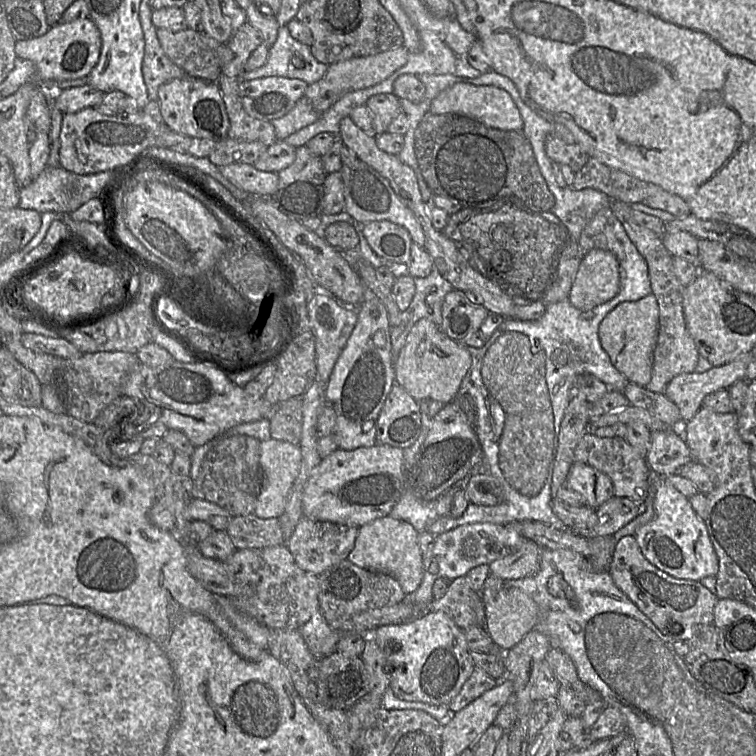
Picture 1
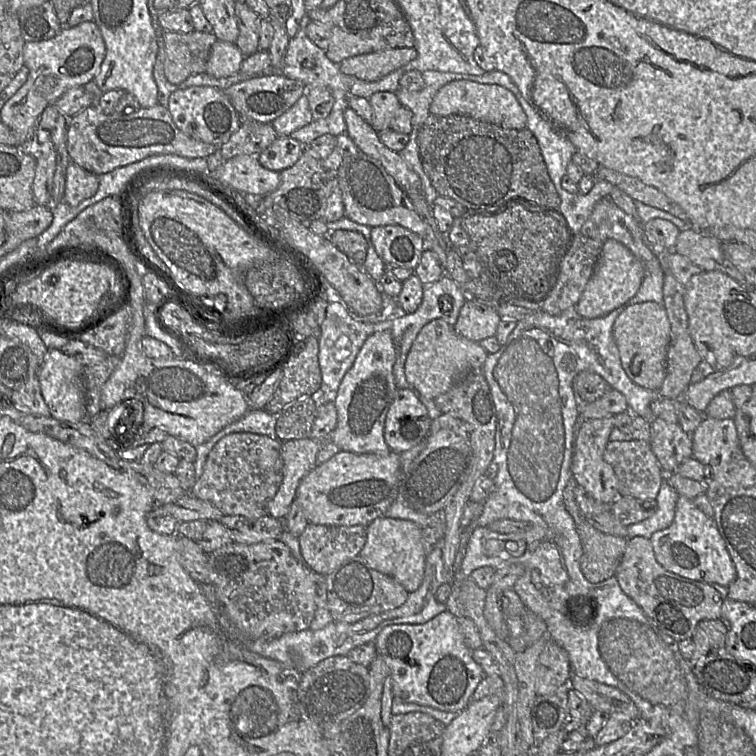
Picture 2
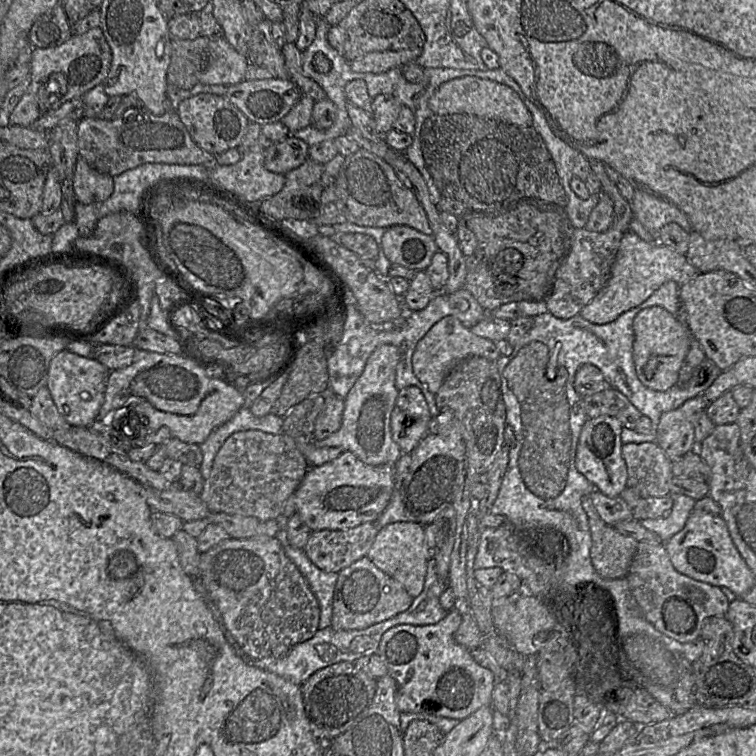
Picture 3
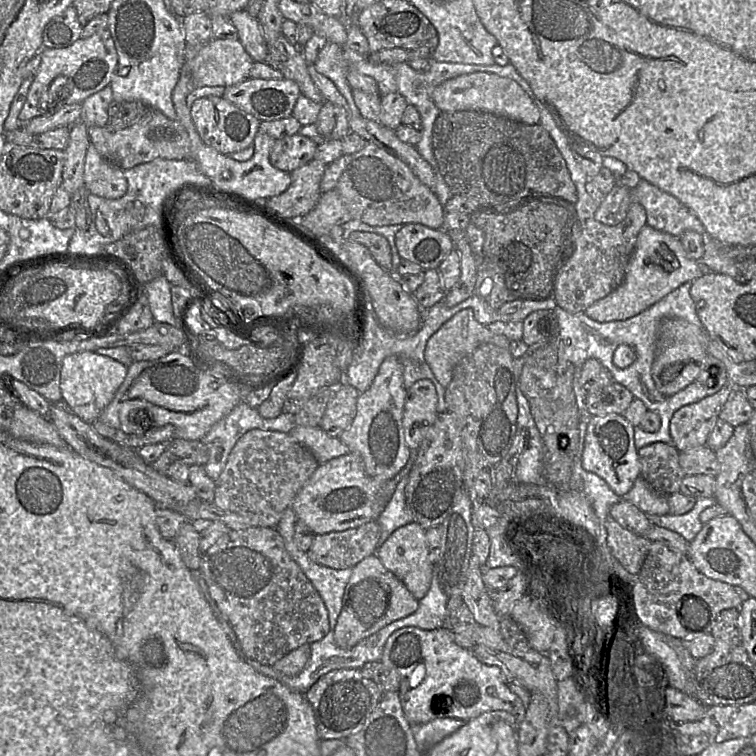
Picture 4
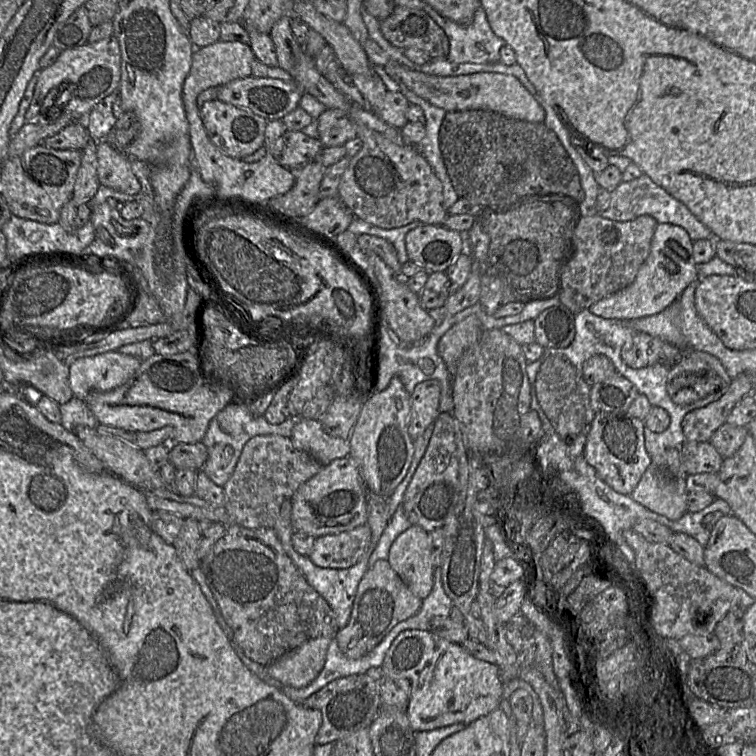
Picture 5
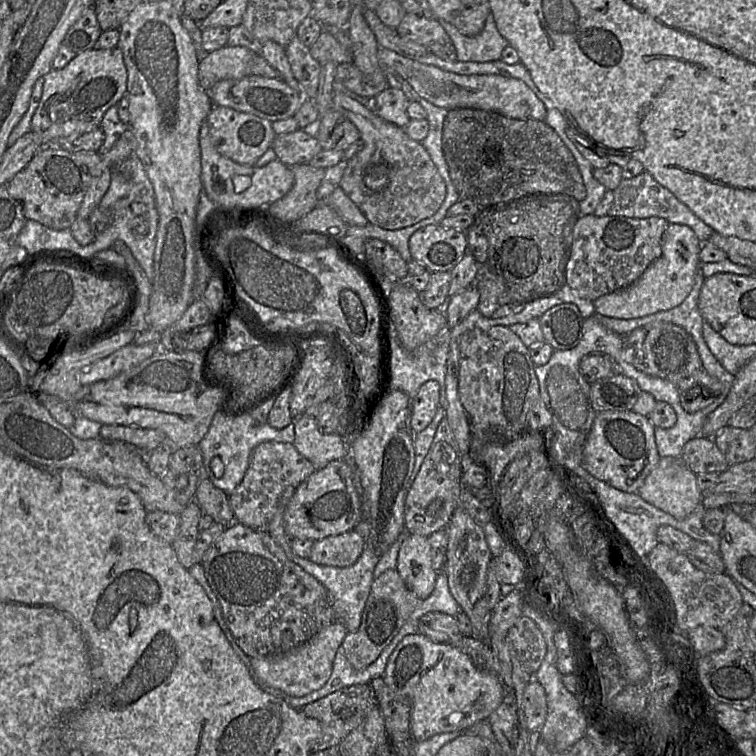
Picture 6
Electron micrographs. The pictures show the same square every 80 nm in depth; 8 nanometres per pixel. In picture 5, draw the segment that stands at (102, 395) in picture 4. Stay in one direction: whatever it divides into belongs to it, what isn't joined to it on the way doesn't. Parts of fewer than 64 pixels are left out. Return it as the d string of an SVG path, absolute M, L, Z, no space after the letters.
M118 351L79 358L69 369L73 396L84 401L91 393L114 390L133 376L141 362Z

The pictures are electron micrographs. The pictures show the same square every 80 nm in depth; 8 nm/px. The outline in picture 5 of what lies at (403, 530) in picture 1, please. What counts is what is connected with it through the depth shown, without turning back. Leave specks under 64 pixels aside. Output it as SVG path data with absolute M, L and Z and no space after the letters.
M411 525L398 535L389 549L387 561L415 596L423 600L430 594L434 567L430 535L423 528Z

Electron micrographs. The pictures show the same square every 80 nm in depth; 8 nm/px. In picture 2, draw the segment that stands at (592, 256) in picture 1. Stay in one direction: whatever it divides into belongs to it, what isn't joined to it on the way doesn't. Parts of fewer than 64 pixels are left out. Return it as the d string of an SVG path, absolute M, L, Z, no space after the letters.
M606 240L592 276L587 282L579 301L574 306L576 312L587 319L608 315L636 295L642 284L644 274L643 264L628 248L615 240Z

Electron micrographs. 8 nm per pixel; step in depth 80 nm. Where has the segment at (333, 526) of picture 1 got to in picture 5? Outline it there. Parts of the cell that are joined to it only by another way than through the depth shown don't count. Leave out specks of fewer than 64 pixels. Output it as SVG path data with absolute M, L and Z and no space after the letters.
M365 523L349 531L316 538L309 558L321 568L347 569L363 557L370 540L371 529Z

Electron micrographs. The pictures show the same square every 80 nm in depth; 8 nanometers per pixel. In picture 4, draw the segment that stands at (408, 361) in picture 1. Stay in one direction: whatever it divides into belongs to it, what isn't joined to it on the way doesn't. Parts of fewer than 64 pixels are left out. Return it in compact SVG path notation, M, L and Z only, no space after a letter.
M470 309L461 310L445 322L427 341L424 359L440 385L447 387L451 381L456 364L465 356L472 353L482 344L491 343L508 348L510 341L498 334L490 332L474 318Z

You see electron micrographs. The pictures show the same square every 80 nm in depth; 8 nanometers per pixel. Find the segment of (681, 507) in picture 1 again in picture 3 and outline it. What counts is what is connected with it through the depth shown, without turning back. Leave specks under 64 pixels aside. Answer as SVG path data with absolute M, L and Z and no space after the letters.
M693 509L683 529L663 544L672 565L681 574L714 586L726 587L741 596L754 586L754 574L734 545L726 522L719 515Z

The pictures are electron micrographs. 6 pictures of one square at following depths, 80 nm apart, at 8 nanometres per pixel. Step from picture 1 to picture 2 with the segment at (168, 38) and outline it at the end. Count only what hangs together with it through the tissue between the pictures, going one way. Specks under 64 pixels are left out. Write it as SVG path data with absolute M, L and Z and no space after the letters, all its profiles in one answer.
M161 31L164 44L164 71L175 86L192 75L206 73L210 51L217 38L213 33Z

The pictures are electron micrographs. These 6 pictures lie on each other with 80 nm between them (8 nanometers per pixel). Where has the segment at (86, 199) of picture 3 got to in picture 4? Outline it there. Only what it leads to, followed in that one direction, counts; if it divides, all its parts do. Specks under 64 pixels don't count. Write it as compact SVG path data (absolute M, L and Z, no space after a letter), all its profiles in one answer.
M91 144L85 156L84 188L105 199L121 198L128 188L124 171L102 158Z

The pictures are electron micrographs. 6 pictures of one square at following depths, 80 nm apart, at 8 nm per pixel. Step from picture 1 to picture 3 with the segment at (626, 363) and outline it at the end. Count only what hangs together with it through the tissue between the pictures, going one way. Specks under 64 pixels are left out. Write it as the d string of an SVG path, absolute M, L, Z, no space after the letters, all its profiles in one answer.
M660 306L642 309L633 320L633 362L640 382L655 391L668 391L677 385L679 371L693 339L686 324Z

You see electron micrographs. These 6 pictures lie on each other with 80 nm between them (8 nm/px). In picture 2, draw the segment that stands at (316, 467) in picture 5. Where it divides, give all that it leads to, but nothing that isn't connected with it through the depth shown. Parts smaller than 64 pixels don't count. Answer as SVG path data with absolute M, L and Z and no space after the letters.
M238 432L225 436L208 454L201 477L190 494L218 508L223 515L260 518L268 515L269 502L283 479L282 442L269 436Z

